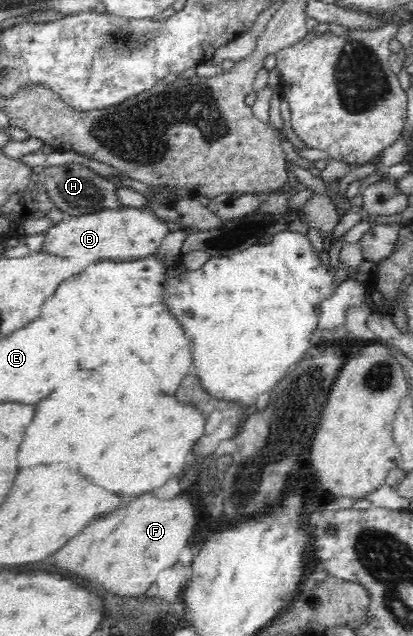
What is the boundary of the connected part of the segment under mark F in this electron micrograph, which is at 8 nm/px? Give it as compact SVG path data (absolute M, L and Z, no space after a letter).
M181 491L179 496L169 500L161 500L155 494L143 494L91 522L91 526L53 556L53 564L83 582L87 580L89 584L103 586L115 596L141 596L157 580L157 574L177 562L177 556L187 546L196 524L191 492Z

